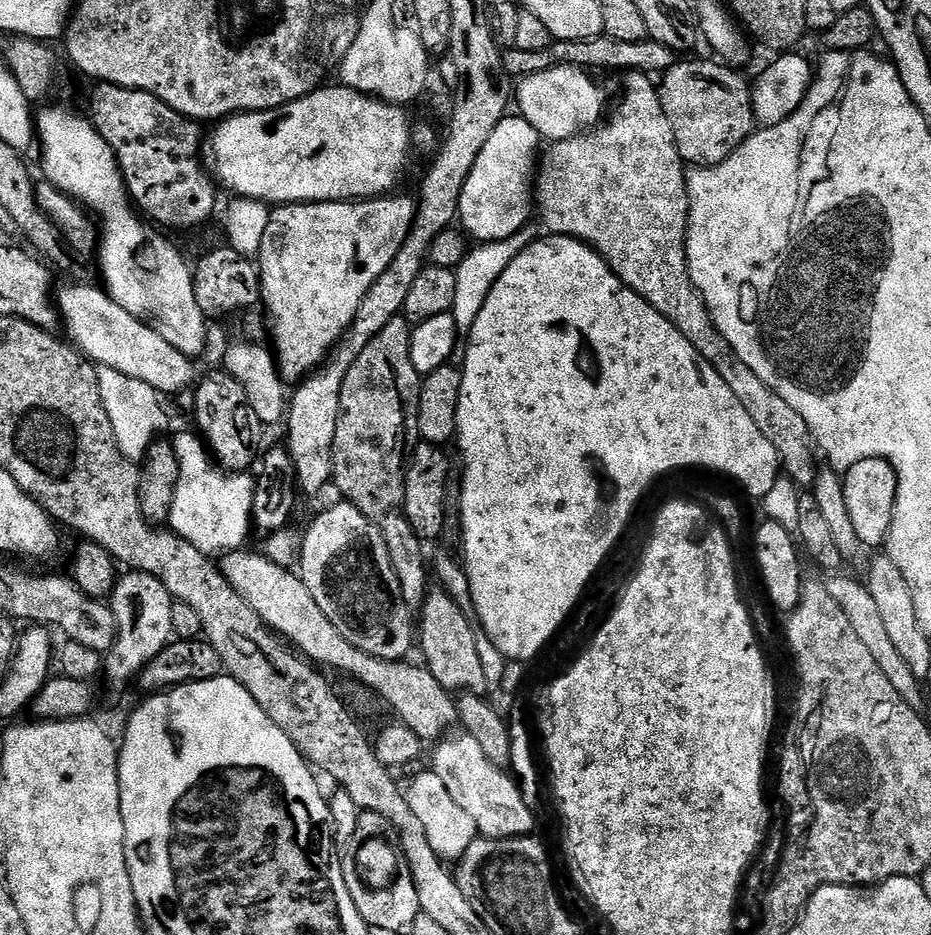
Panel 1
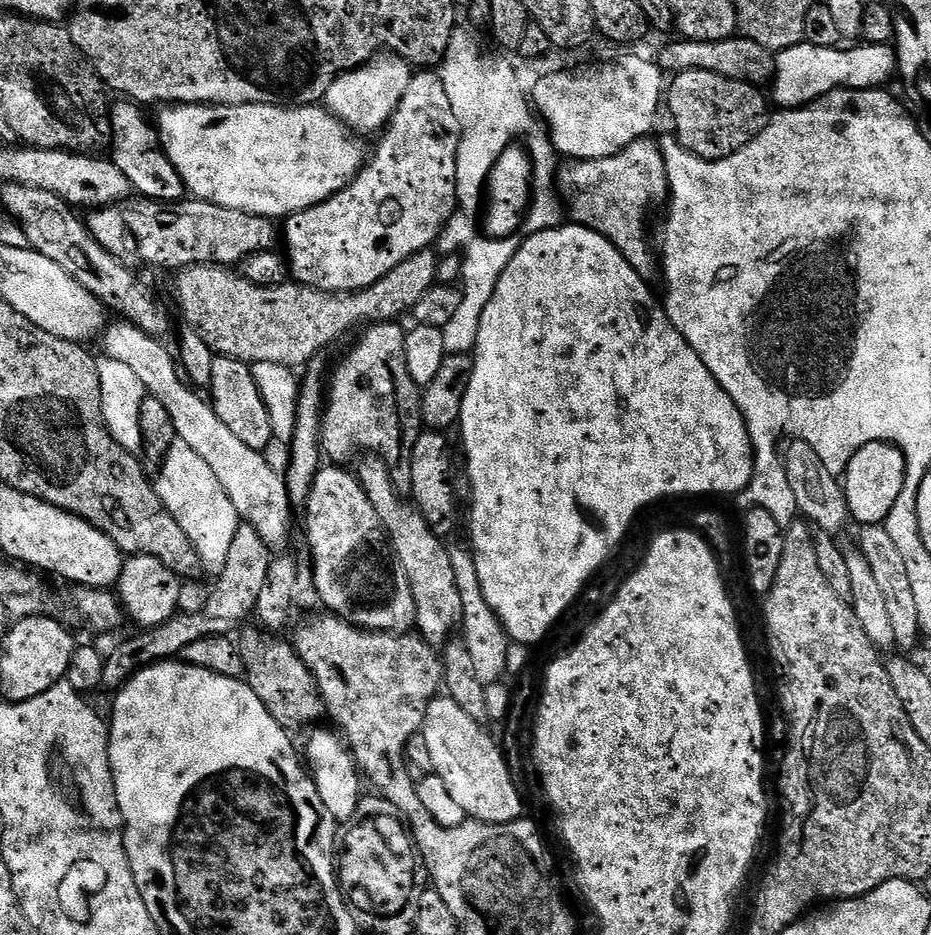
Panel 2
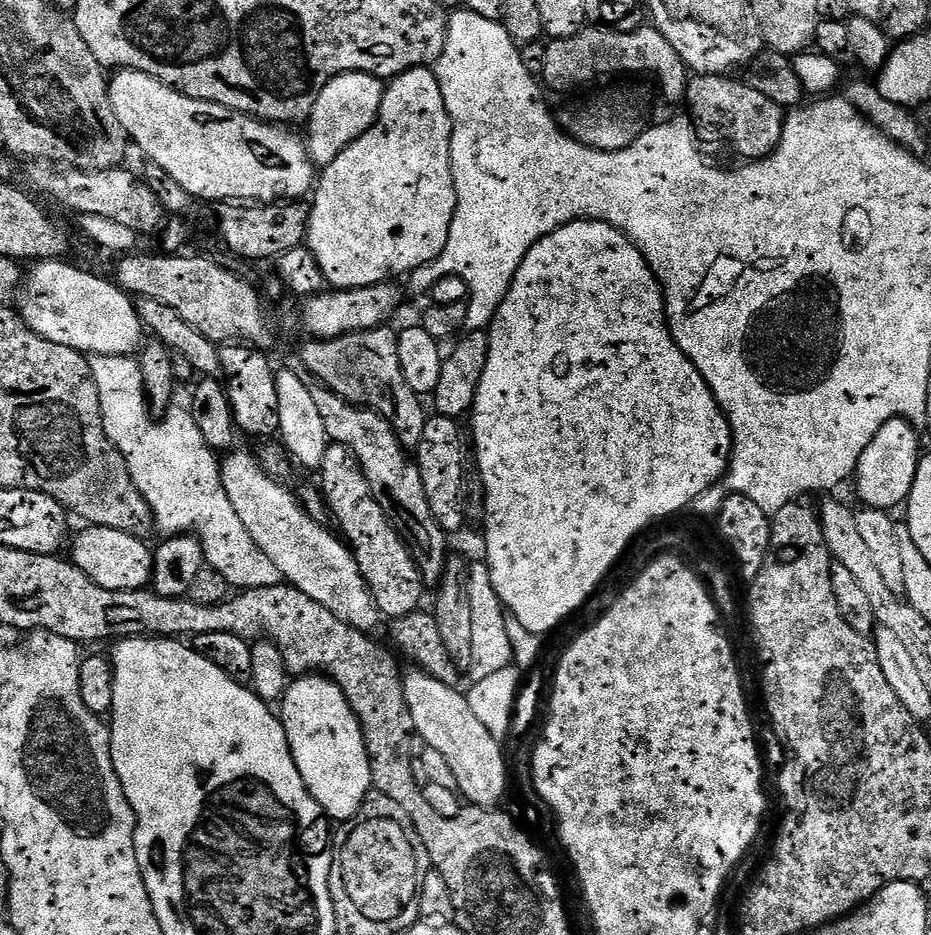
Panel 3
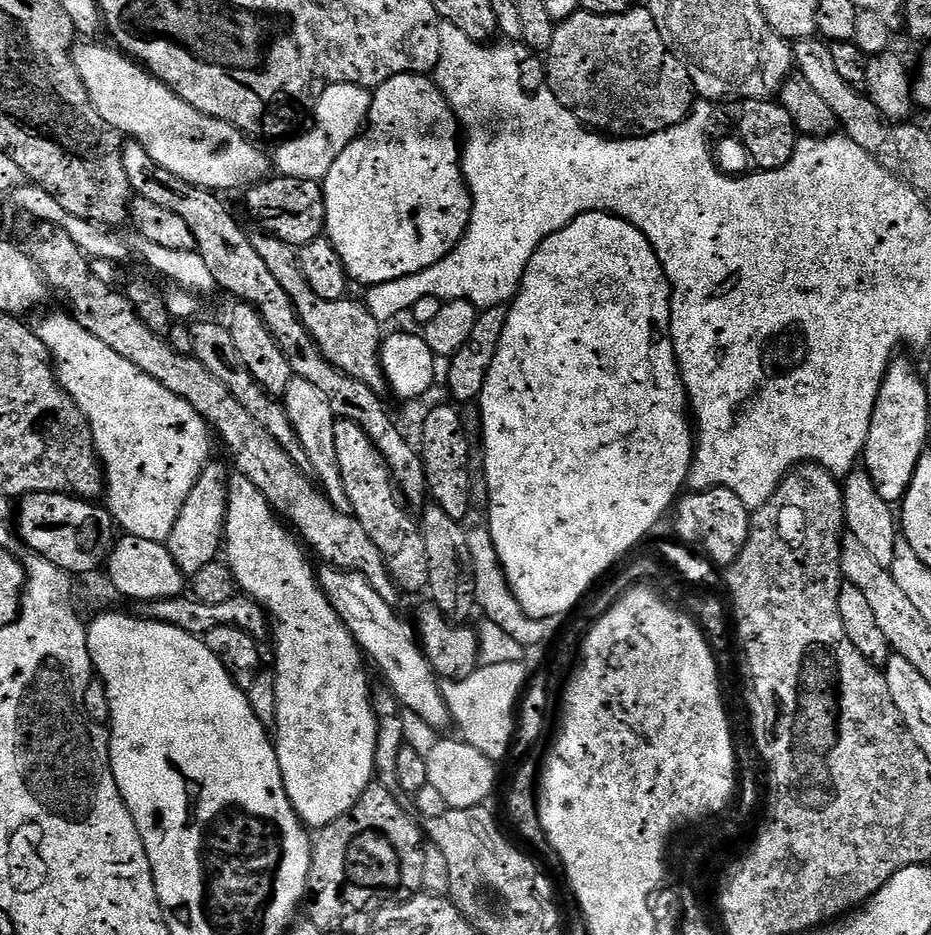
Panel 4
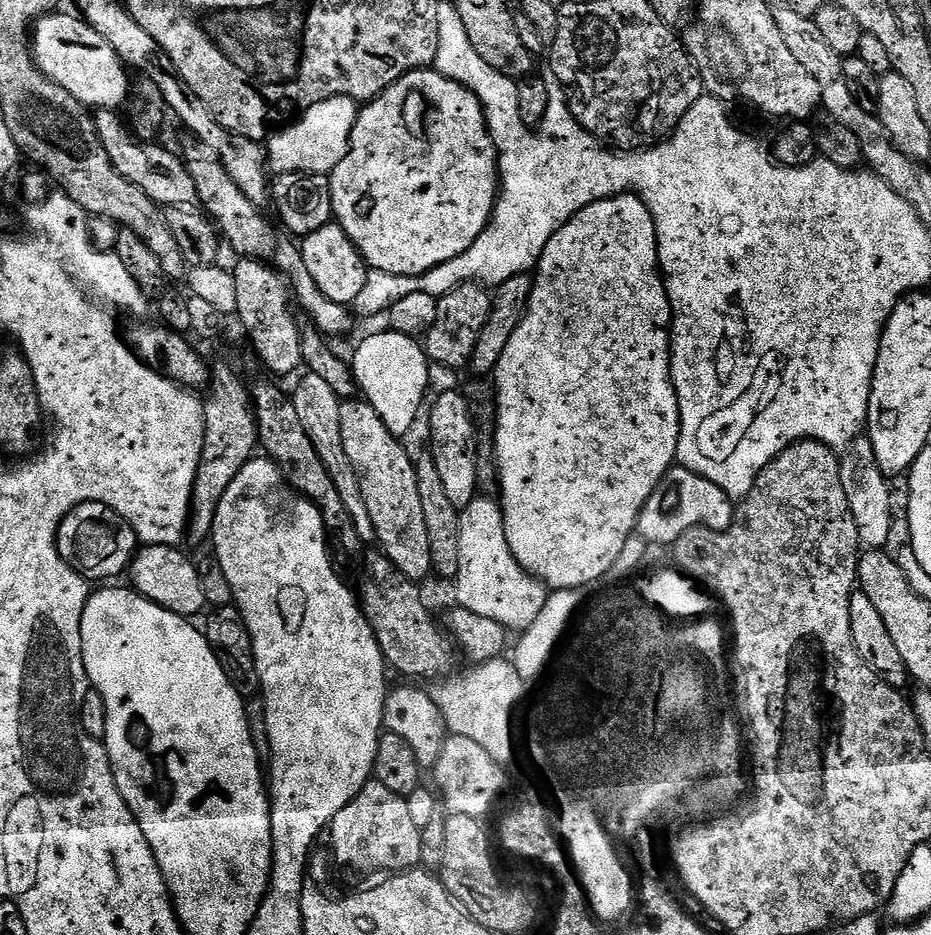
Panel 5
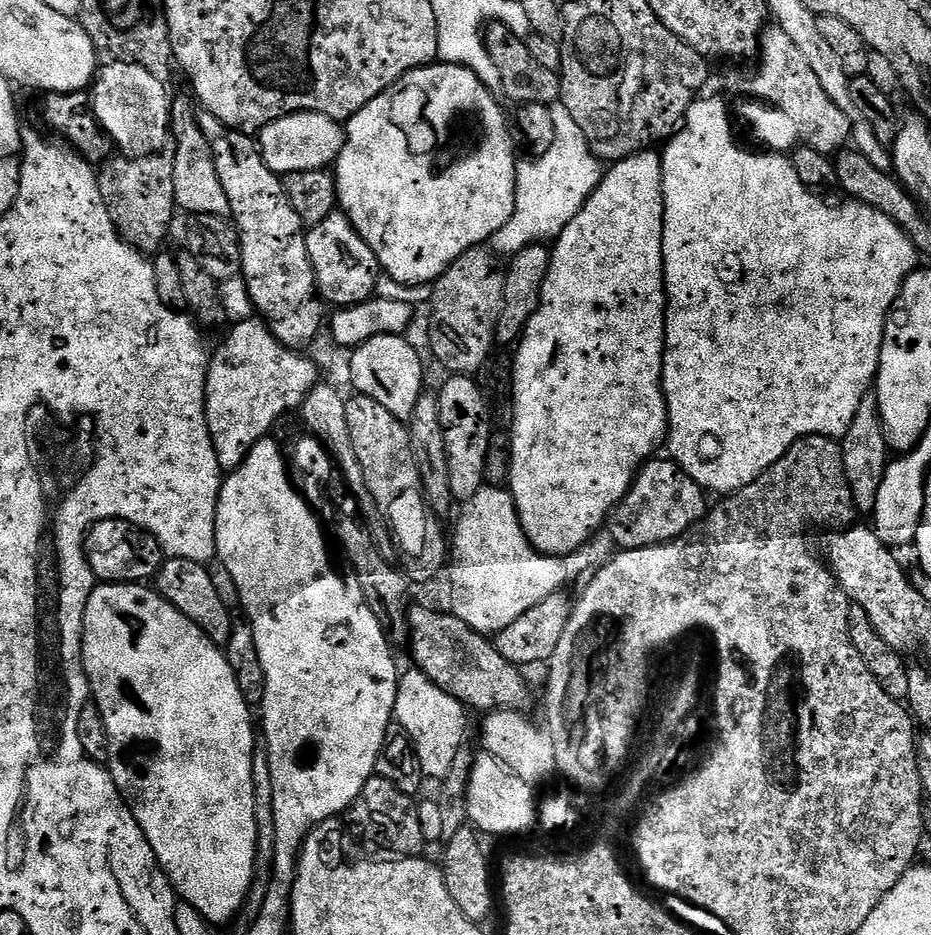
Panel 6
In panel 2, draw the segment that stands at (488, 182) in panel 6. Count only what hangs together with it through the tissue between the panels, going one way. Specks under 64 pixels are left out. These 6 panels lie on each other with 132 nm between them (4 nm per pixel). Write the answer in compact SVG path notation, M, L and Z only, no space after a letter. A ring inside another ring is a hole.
M420 70L413 75L410 87L406 89L406 94L402 94L402 102L398 102L398 110L388 121L383 129L380 141L376 144L376 149L371 149L366 163L356 175L352 183L347 184L341 192L334 194L326 202L316 204L313 208L307 208L301 212L293 212L282 224L282 240L288 243L286 259L290 269L290 276L297 284L305 284L308 288L317 288L320 292L357 292L360 288L368 288L378 278L390 274L398 262L406 262L410 254L418 254L424 248L432 248L435 240L439 238L440 231L448 224L452 212L457 211L456 206L456 171L458 170L458 142L460 141L460 123L458 118L454 118L454 109L450 106L450 98L446 94L446 86L442 86L439 75L432 70Z

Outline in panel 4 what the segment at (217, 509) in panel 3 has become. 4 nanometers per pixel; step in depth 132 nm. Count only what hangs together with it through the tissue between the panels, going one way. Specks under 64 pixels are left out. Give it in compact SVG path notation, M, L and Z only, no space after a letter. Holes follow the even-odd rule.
M75 316L46 317L38 327L38 335L58 365L60 384L72 395L77 406L84 410L88 425L92 427L96 454L100 457L106 477L106 496L120 504L119 519L148 520L148 537L167 541L170 530L174 530L176 514L182 510L186 498L190 498L194 482L198 482L202 470L210 462L208 451L212 444L208 441L208 423L186 401L166 390L166 386L154 382L154 378L147 376L141 368L114 354L106 342L98 342L98 338L86 331Z

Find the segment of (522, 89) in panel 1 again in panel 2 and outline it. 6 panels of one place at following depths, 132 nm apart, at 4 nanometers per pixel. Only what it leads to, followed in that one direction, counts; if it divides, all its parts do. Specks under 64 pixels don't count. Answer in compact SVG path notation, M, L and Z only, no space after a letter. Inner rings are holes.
M624 56L621 60L616 60L613 64L600 64L597 68L576 68L573 72L552 72L549 76L544 76L536 85L533 86L532 92L530 88L530 100L534 105L535 111L538 113L539 119L546 125L546 131L552 137L552 144L556 147L557 153L561 157L567 158L569 161L574 160L601 160L602 158L610 158L614 154L618 154L622 150L626 150L626 146L630 146L635 140L643 140L649 135L648 132L656 124L656 115L662 112L662 97L666 92L666 76L660 71L659 63L647 60L644 56Z

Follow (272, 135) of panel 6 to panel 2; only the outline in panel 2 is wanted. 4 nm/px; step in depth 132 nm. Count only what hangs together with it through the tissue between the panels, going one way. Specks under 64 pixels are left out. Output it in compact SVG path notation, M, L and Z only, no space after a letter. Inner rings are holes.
M377 54L367 60L353 72L344 72L330 86L323 98L332 115L337 116L353 133L379 133L398 110L398 102L402 102L402 94L410 87L414 75L413 65L400 56Z

